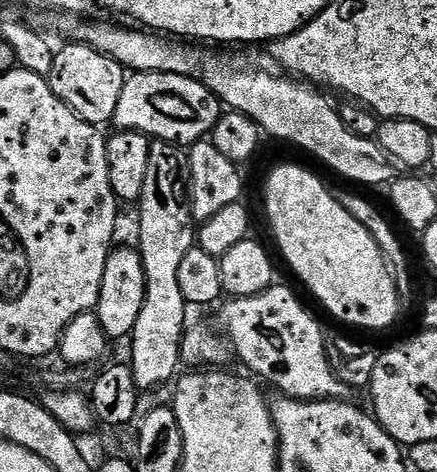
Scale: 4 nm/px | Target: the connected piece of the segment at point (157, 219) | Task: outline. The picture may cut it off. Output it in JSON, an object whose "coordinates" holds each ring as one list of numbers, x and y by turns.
{"coordinates":[[153,140,149,149,151,155,147,158,147,178,143,181,143,194,139,201,141,233,137,236,136,244,143,262,145,301,131,337,131,367,137,387,141,390,156,390,168,385,168,380,172,381,178,375,177,367,182,367,181,343,187,327,187,305,183,290,179,287,179,266,187,250,195,247,198,234,191,214,188,151,165,140]]}

